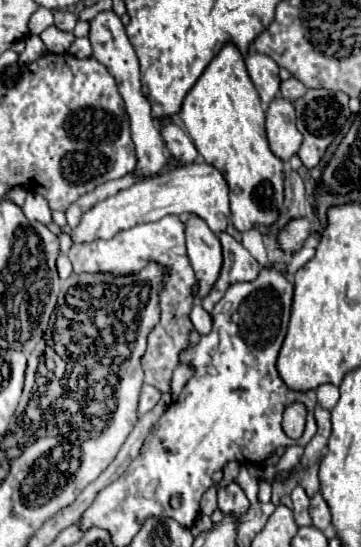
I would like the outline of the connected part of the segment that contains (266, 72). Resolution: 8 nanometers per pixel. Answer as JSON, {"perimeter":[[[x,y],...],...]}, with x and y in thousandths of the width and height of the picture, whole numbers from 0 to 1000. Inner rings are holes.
{"perimeter":[[[687,99],[681,102],[687,135],[720,172],[720,183],[731,190],[748,190],[770,176],[776,143],[770,143],[770,117],[737,102],[737,99]]]}

